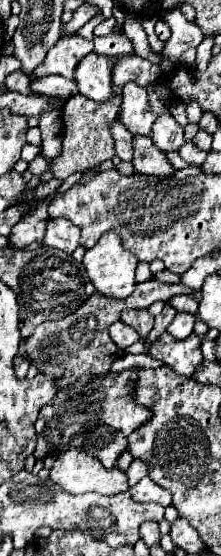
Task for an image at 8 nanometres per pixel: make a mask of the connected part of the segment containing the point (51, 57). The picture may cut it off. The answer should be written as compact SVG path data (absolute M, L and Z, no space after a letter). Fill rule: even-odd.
M61 36L61 40L47 52L45 60L33 70L33 76L59 74L73 80L75 68L83 56L93 52L93 42L81 36Z

